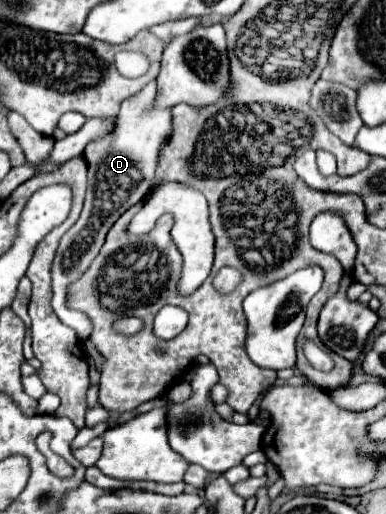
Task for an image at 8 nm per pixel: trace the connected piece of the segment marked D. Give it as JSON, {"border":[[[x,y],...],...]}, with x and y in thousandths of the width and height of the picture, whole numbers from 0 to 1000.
{"border":[[[370,173],[360,185],[339,193],[345,196],[334,196],[334,212],[324,200],[324,212],[308,224],[303,247],[272,267],[236,274],[220,286],[220,298],[231,298],[220,302],[225,325],[231,325],[231,340],[225,340],[231,360],[225,360],[220,399],[215,399],[205,430],[163,457],[148,500],[137,508],[137,601],[148,617],[174,628],[174,634],[187,636],[202,658],[215,663],[233,656],[238,630],[231,617],[220,617],[220,609],[179,601],[174,593],[179,554],[199,547],[210,531],[220,531],[220,523],[231,523],[262,477],[272,473],[272,457],[293,442],[293,434],[339,399],[370,391],[391,375],[417,290],[438,274],[443,255],[448,255],[443,212],[402,212],[402,208],[391,212],[396,181],[386,185],[381,173]]]}

